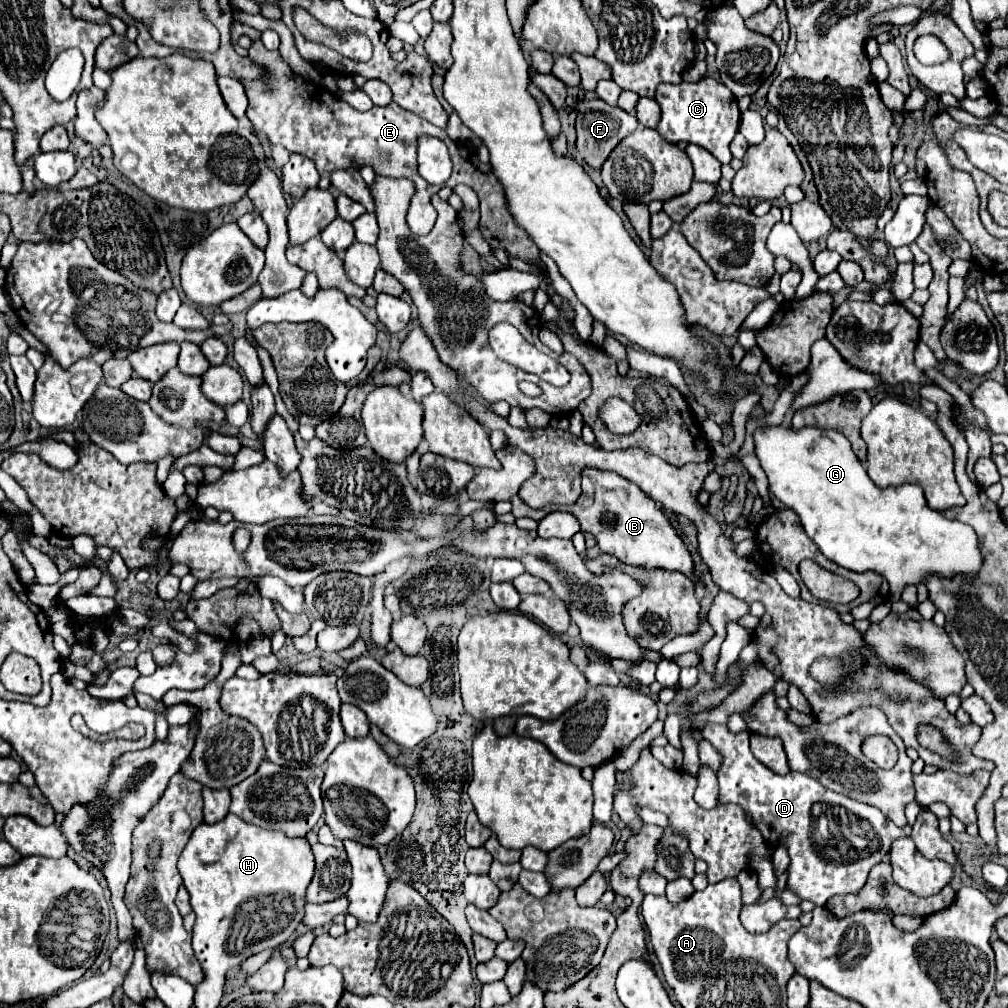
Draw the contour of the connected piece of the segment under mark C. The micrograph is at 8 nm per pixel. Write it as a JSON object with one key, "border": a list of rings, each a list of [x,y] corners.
{"border":[[[705,76],[699,82],[681,82],[681,84],[659,84],[655,92],[655,100],[661,106],[661,122],[657,126],[657,132],[671,144],[697,144],[709,150],[721,164],[729,164],[731,152],[729,144],[737,134],[739,124],[739,106],[735,96],[731,96],[731,90]]]}

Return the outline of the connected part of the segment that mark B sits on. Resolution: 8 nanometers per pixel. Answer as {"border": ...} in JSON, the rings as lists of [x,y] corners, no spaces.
{"border":[[[585,468],[581,472],[579,500],[573,506],[565,506],[563,510],[571,512],[579,520],[583,532],[595,534],[599,548],[605,554],[617,556],[627,564],[679,570],[689,578],[695,578],[687,544],[677,536],[663,510],[651,498],[643,496],[643,490],[639,490],[633,482],[621,478],[619,474]]]}

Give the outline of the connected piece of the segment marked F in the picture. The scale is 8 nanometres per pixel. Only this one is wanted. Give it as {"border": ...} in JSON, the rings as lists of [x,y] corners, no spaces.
{"border":[[[595,98],[589,102],[581,102],[579,106],[579,114],[577,114],[577,150],[583,156],[583,160],[589,166],[601,168],[601,164],[607,160],[607,156],[611,154],[611,150],[631,132],[635,132],[639,128],[639,122],[633,114],[621,110],[619,106],[609,106],[607,102]]]}

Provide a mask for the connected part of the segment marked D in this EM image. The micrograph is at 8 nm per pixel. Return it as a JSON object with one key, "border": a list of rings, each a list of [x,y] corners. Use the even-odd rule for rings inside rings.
{"border":[[[705,724],[699,730],[701,738],[707,740],[717,752],[721,754],[721,766],[717,772],[719,778],[719,804],[739,804],[749,816],[751,822],[757,826],[767,826],[769,836],[767,842],[771,846],[783,844],[789,852],[791,864],[789,864],[789,878],[787,878],[787,888],[797,894],[801,900],[811,900],[815,906],[825,906],[825,902],[831,896],[845,896],[859,892],[867,880],[869,870],[879,864],[887,854],[891,844],[897,838],[903,838],[905,832],[895,826],[889,818],[883,816],[881,810],[861,804],[857,800],[851,800],[843,794],[837,794],[833,790],[827,790],[821,786],[815,778],[799,772],[789,772],[785,776],[779,776],[771,772],[767,766],[763,766],[749,750],[749,732],[739,732],[733,734],[725,724]],[[787,830],[787,836],[781,832]]]}

